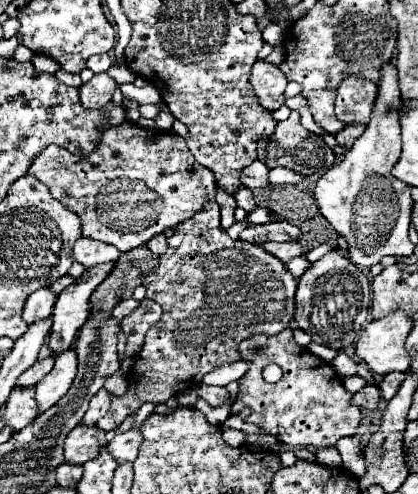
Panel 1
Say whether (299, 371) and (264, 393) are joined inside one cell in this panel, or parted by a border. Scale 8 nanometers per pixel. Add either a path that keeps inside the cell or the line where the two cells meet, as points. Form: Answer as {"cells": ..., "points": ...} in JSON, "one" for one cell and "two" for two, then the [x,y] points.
{"cells":"one","points":[[291,393]]}

